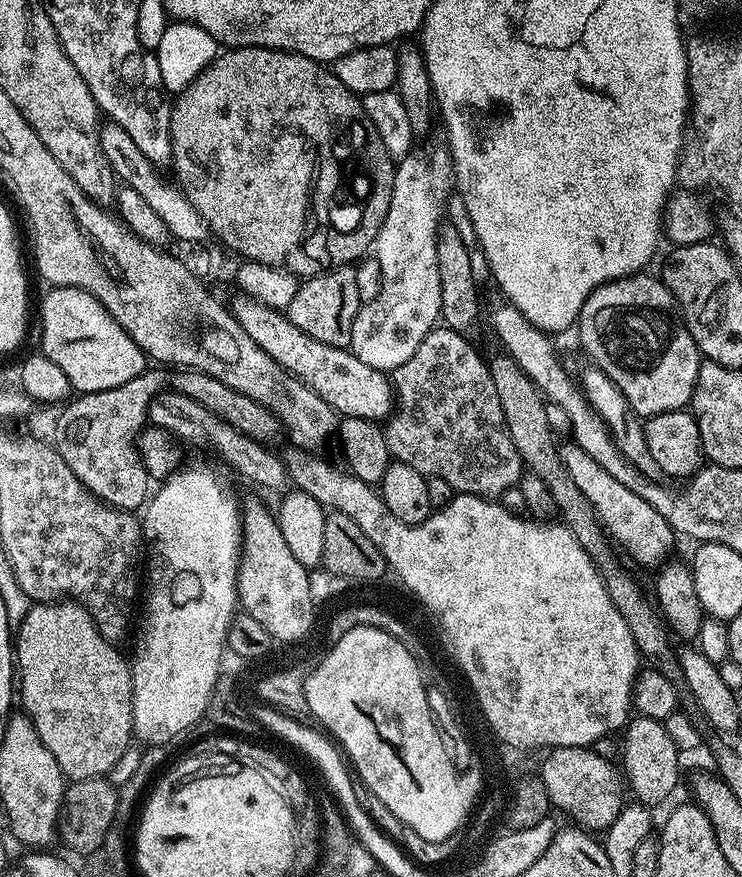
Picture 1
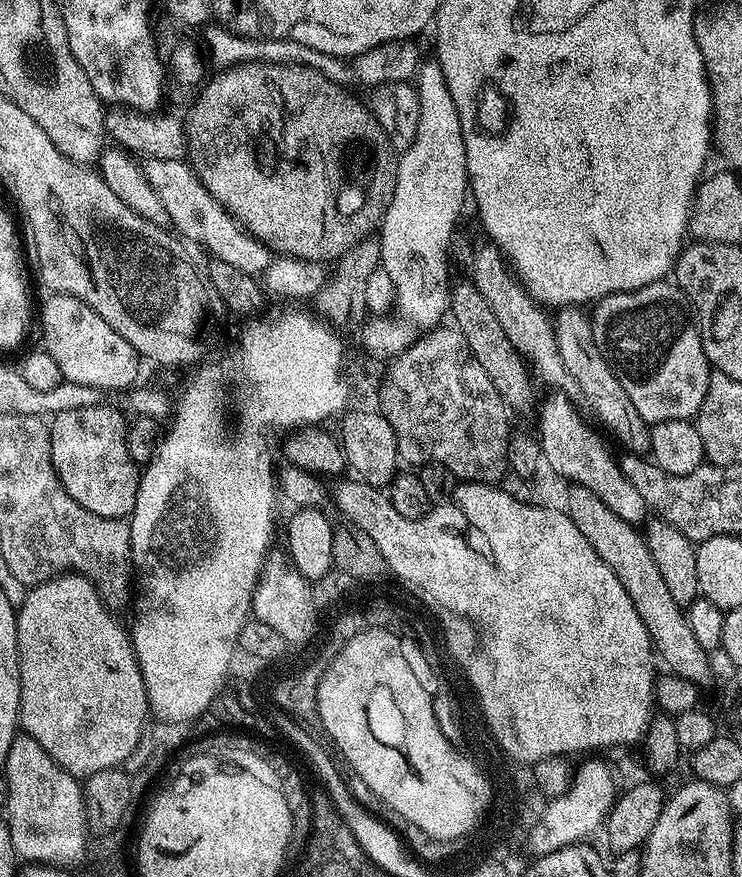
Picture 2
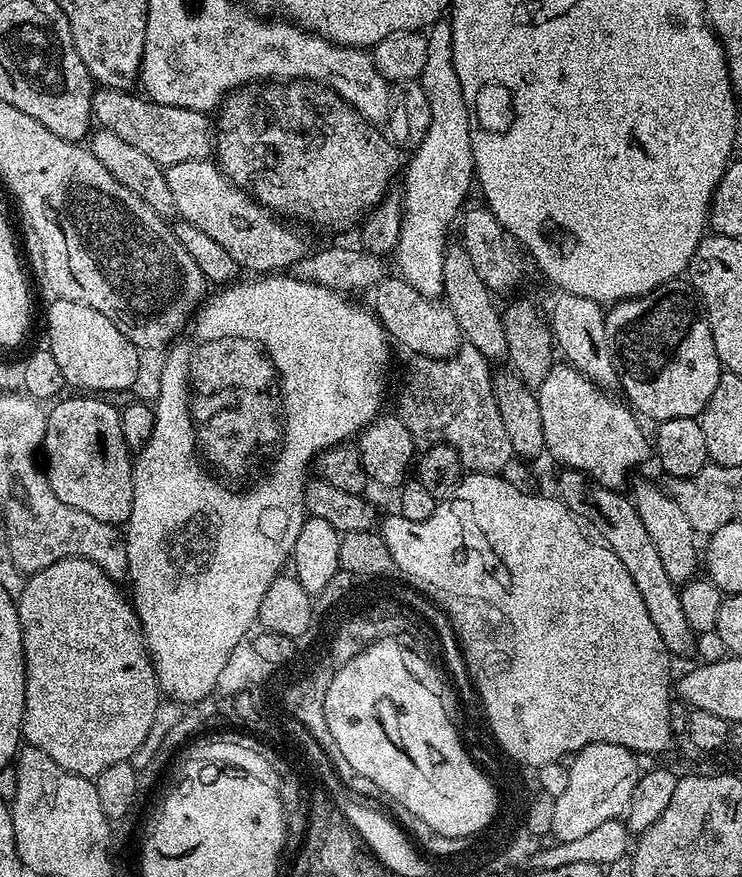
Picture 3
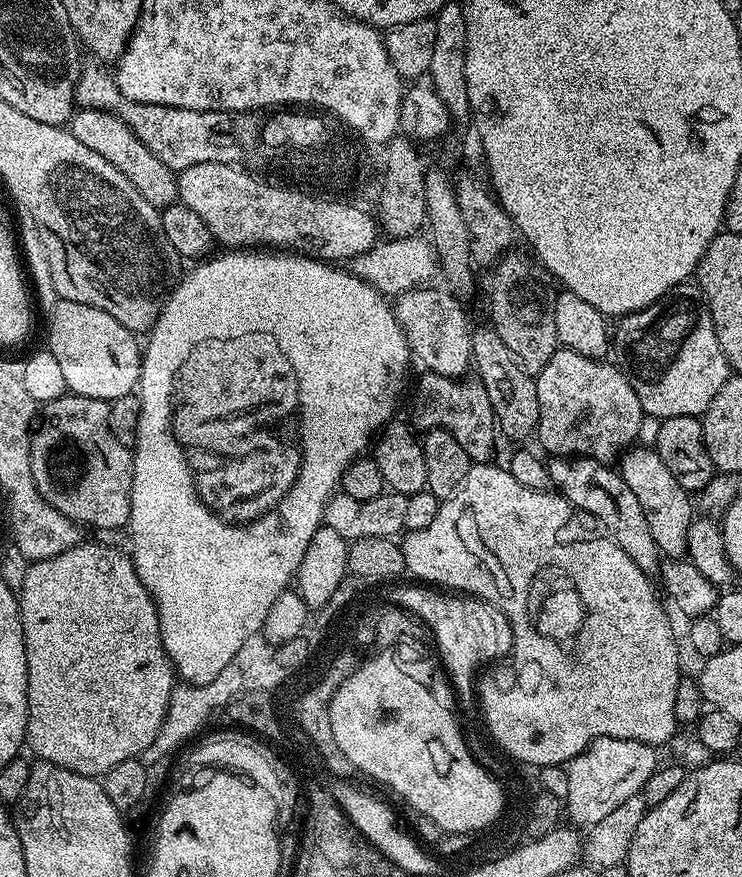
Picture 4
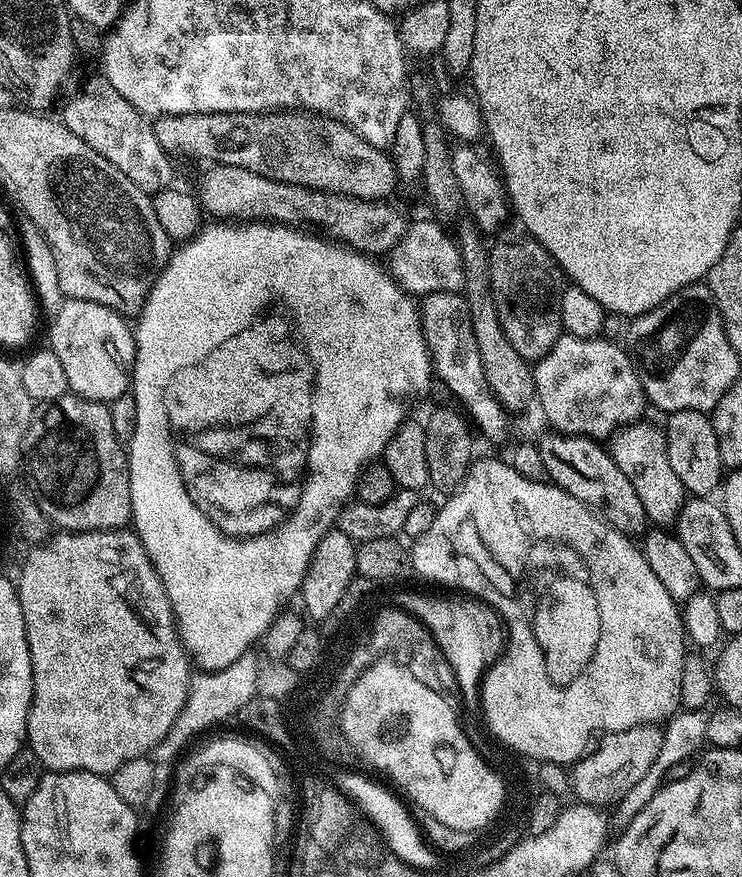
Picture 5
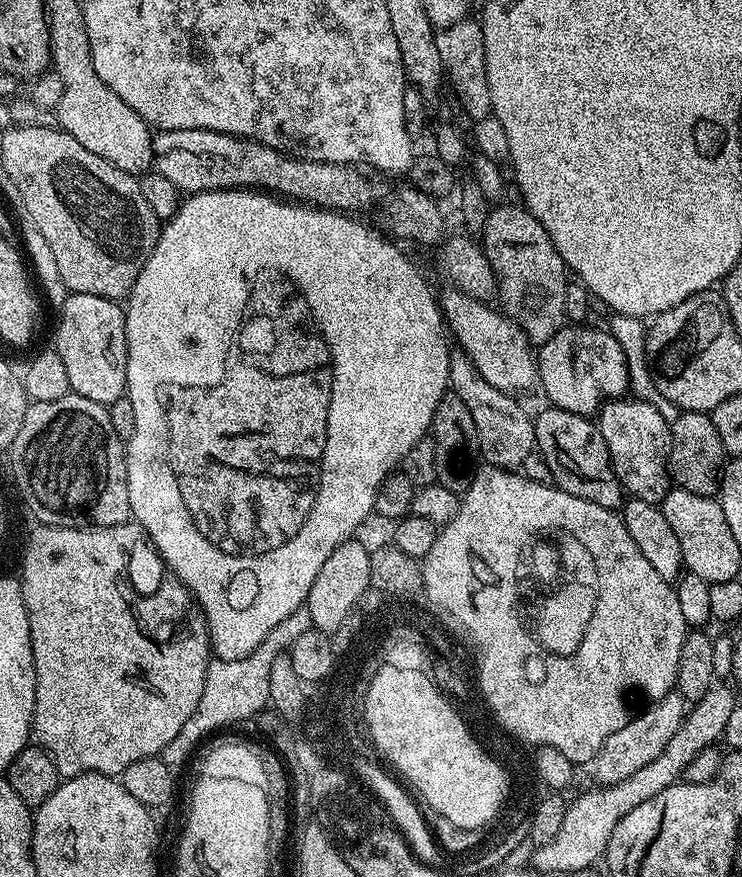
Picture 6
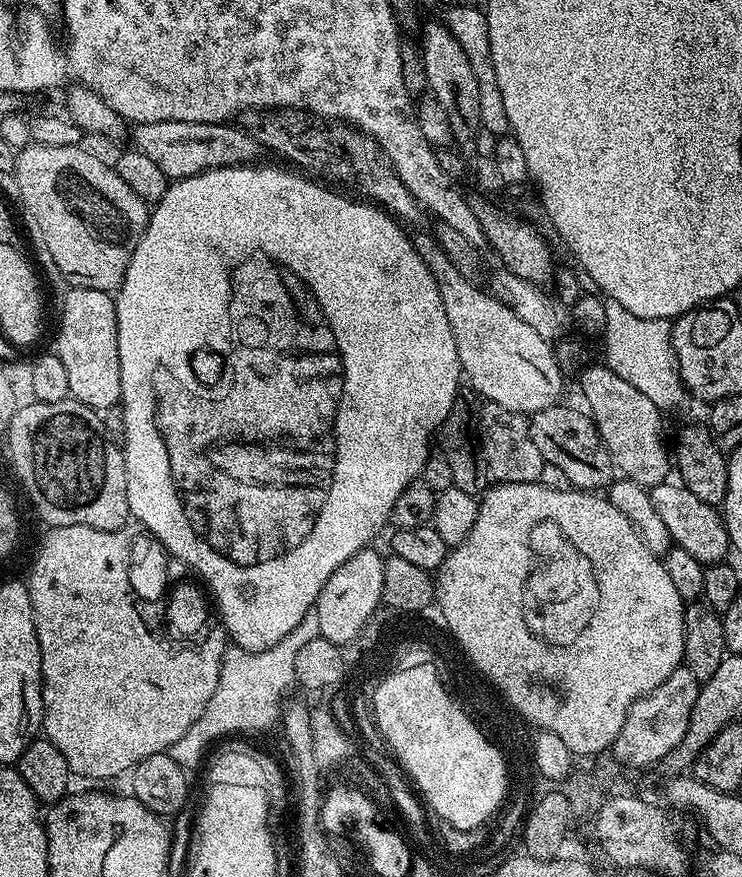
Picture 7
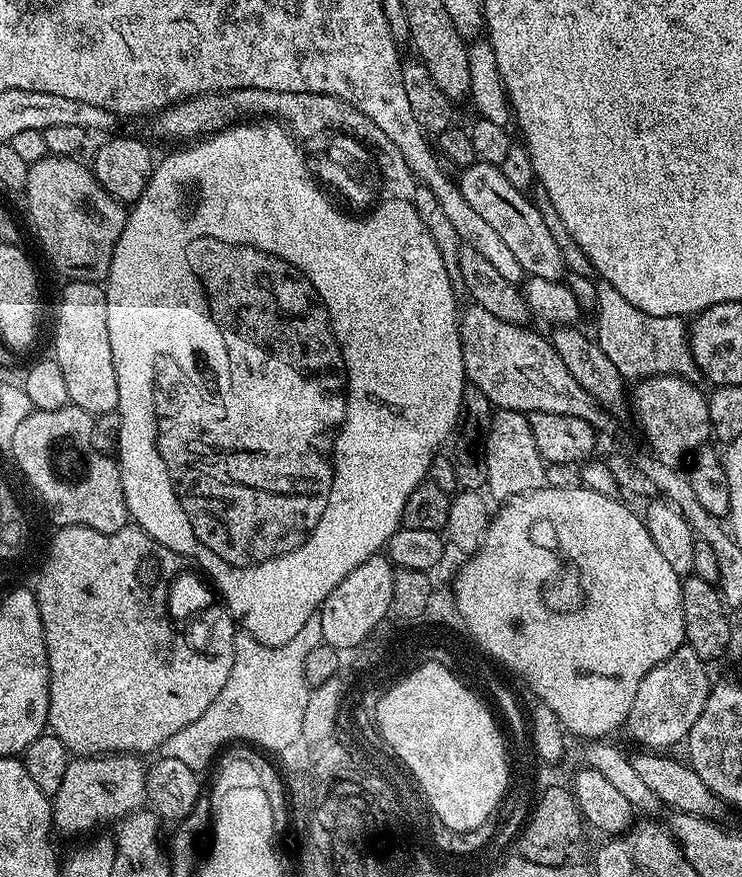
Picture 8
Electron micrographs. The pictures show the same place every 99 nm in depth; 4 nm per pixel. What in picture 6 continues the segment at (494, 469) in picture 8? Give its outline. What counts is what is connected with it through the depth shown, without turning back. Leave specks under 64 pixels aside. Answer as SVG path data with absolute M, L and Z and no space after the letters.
M459 350L450 355L448 383L451 395L462 398L466 410L470 410L470 418L474 418L483 463L509 470L523 469L526 458L534 455L537 446L533 417L524 413L523 406L516 401L519 399L502 390L494 390L494 386L490 386L490 382L478 374L468 355Z

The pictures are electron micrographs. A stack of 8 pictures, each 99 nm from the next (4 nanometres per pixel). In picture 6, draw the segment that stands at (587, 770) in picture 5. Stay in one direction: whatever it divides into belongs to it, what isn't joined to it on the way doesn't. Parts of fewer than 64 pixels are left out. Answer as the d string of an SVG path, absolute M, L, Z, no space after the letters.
M676 690L637 711L632 720L626 722L626 726L622 726L622 730L614 730L614 734L606 738L602 750L598 750L598 754L593 758L590 771L596 775L595 783L600 786L617 784L630 778L630 774L638 774L642 766L650 766L650 762L654 762L654 758L658 758L658 754L666 750L666 742L674 738L674 733L678 726L682 726L685 715L686 701Z

